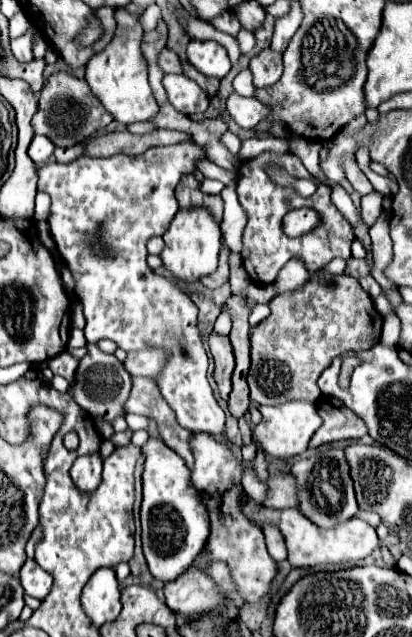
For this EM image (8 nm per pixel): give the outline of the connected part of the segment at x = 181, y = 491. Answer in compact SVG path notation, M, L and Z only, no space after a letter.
M150 437L144 447L144 473L142 473L142 545L148 569L154 579L170 583L178 579L202 551L208 539L208 511L200 505L200 497L192 493L190 469L184 459L172 451L160 437Z

